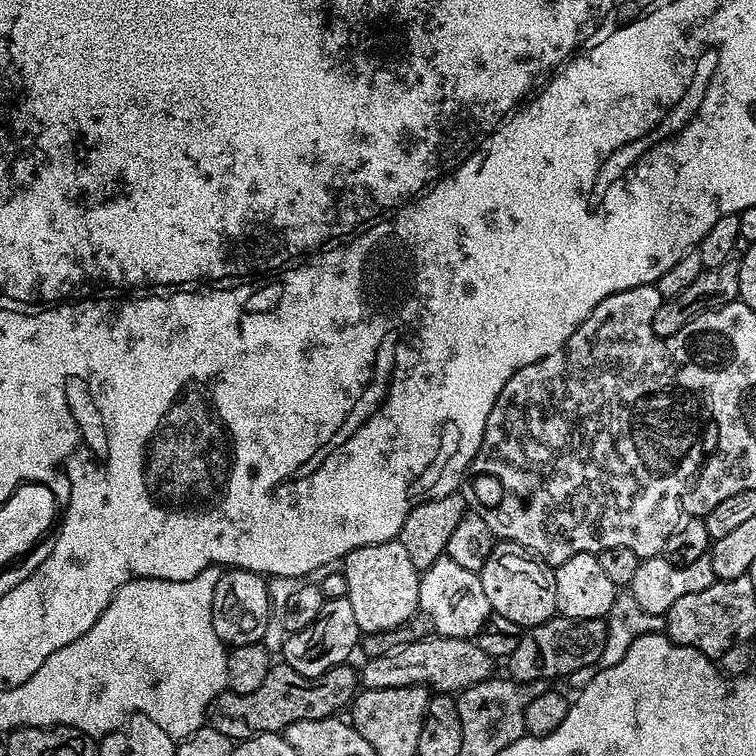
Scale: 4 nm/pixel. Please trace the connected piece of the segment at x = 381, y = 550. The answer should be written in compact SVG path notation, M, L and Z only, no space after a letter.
M399 539L362 546L348 553L342 561L342 571L346 578L347 598L361 633L402 626L402 622L419 609L422 572L410 562L410 554L406 554L406 546L402 546Z

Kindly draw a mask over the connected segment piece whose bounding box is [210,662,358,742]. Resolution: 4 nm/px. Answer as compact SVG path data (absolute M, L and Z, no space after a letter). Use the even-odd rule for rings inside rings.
M348 662L339 664L321 676L303 676L286 663L273 663L270 674L266 674L258 690L241 696L237 692L225 690L216 697L210 709L211 727L229 736L232 741L241 742L260 732L283 733L290 722L343 713L343 708L345 711L351 705L358 692L358 672L350 665Z

